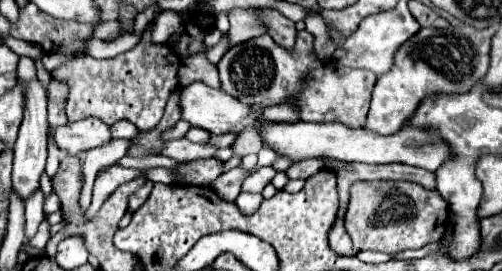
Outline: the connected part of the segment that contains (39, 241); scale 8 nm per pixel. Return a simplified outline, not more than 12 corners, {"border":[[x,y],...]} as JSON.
{"border":[[44,221],[38,233],[30,239],[34,249],[44,249],[50,239],[48,227]]}

